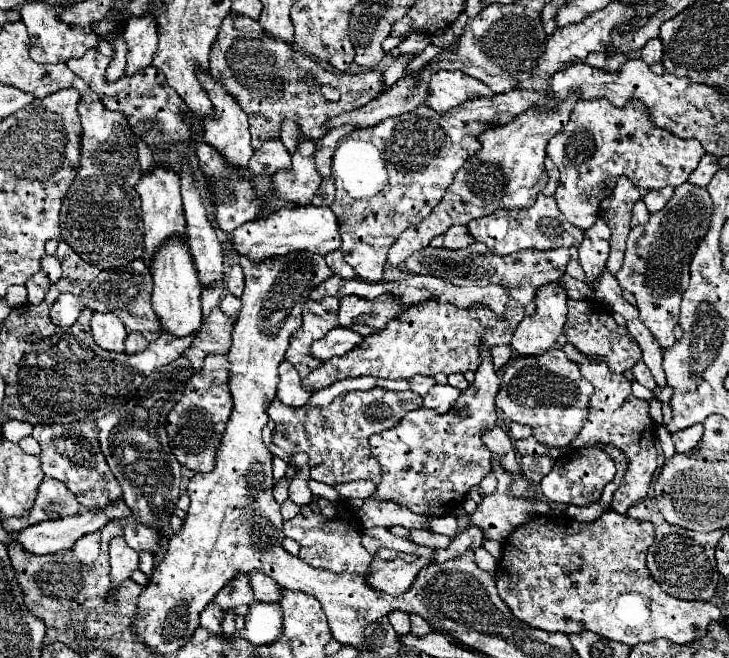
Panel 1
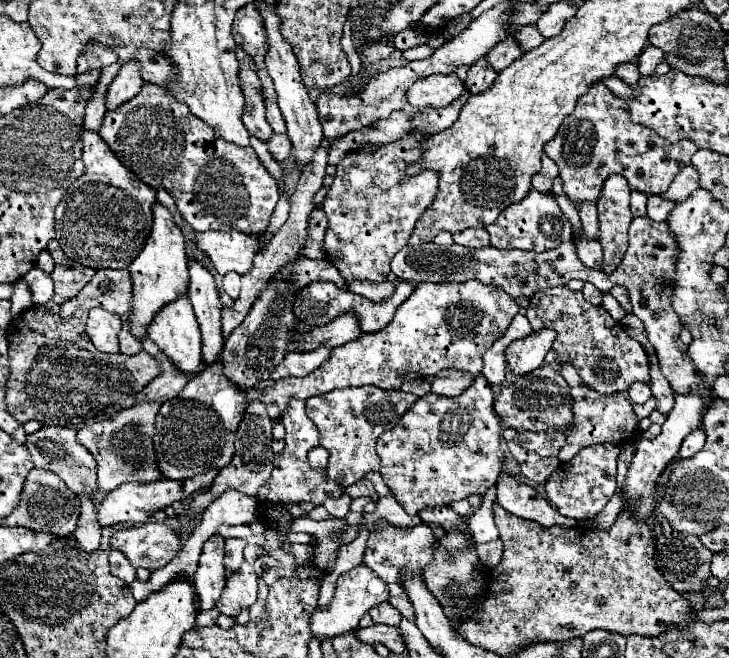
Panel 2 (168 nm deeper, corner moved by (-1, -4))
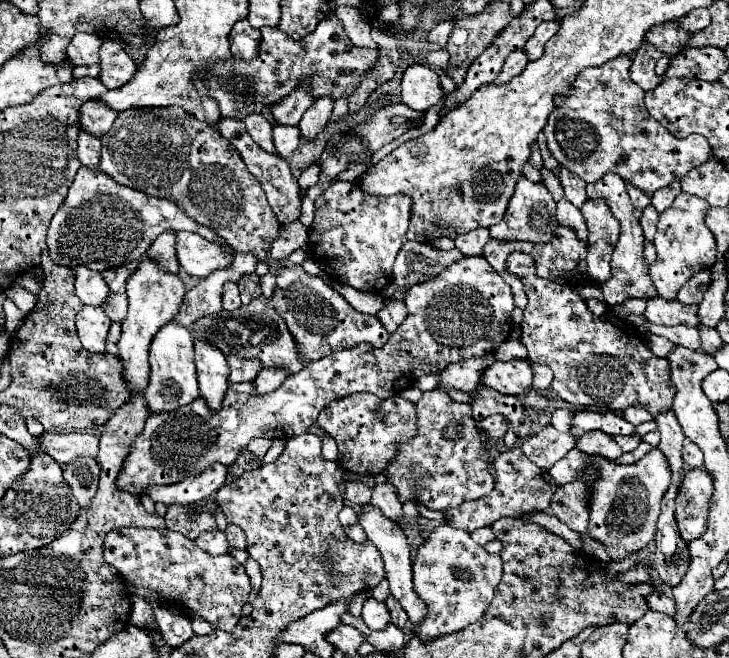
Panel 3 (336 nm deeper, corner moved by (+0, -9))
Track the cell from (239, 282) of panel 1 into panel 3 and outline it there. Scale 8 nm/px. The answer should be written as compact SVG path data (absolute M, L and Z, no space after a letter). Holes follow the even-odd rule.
M225 283L225 289L223 289L223 307L227 311L233 311L237 307L241 307L241 299L239 299L239 289L237 289L237 283Z

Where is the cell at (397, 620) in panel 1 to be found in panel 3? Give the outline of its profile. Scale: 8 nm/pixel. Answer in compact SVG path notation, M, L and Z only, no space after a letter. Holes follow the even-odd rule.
M367 599L363 603L363 621L371 631L381 631L389 625L389 611L385 607L385 603L377 601L377 599Z

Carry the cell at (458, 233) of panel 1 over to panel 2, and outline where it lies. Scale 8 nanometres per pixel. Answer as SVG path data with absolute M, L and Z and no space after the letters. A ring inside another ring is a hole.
M468 228L454 234L454 242L468 248L482 248L490 244L490 234L484 228Z

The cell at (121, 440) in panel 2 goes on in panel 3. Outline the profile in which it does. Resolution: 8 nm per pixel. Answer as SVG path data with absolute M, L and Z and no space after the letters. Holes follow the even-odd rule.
M43 433L41 447L47 451L59 465L67 465L73 459L97 457L97 435L93 433Z

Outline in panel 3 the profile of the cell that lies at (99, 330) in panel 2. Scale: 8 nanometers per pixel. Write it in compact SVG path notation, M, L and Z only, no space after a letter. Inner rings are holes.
M85 305L77 313L77 335L83 347L91 353L103 353L107 333L111 327L111 319L105 315L103 307L89 307Z

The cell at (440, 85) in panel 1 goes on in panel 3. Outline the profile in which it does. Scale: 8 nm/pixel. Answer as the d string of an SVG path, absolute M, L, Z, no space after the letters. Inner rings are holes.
M411 65L403 73L401 83L401 103L415 111L429 111L443 99L443 87L439 75L425 65Z

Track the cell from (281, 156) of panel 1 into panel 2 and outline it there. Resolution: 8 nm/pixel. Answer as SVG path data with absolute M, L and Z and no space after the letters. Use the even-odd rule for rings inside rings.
M272 134L272 138L268 140L268 146L278 162L284 162L292 150L292 142L290 142L288 134Z

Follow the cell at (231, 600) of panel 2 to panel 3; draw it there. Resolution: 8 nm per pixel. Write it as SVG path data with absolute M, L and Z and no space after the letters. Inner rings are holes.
M121 527L109 531L103 543L103 557L135 585L137 597L151 597L161 605L169 605L169 601L177 599L183 605L183 613L187 609L189 617L205 617L221 631L233 631L251 593L249 575L233 555L227 553L213 557L201 551L195 541L169 529Z

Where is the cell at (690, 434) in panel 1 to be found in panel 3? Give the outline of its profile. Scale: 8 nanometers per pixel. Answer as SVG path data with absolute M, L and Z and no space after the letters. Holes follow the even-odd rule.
M689 439L683 441L683 461L685 461L685 467L687 467L687 469L699 467L699 465L703 463L701 449L699 449L693 441L689 441Z

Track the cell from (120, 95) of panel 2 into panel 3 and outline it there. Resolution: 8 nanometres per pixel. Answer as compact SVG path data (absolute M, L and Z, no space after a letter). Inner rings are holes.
M91 99L81 107L81 129L85 129L91 135L105 135L115 119L117 113L109 111L109 107L105 107L103 103L97 103L97 99Z

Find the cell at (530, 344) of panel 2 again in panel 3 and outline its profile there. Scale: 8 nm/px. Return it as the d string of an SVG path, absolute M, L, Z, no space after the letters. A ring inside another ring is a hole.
M529 359L495 361L487 371L483 383L507 395L521 395L531 387L533 367Z

